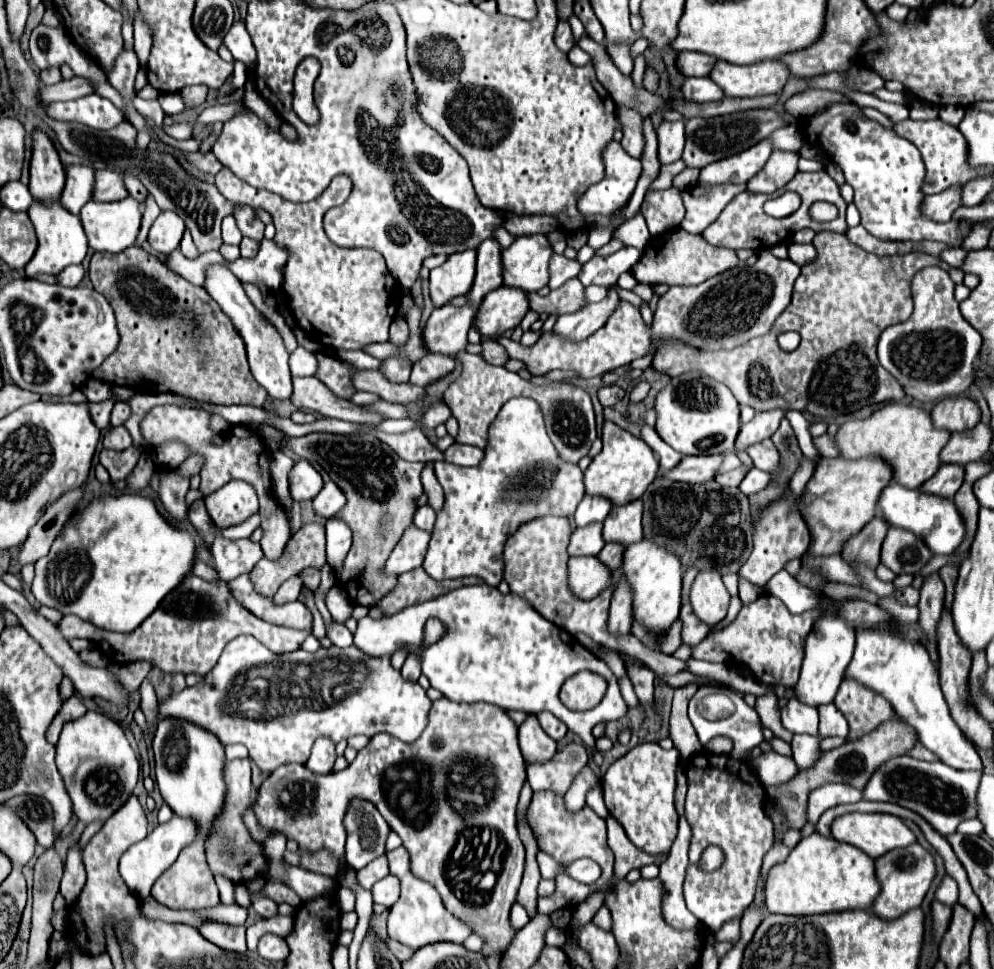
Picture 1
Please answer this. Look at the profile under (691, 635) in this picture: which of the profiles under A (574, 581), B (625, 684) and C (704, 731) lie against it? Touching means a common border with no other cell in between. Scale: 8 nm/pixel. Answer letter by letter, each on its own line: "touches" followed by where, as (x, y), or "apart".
A: apart
B: apart
C: apart

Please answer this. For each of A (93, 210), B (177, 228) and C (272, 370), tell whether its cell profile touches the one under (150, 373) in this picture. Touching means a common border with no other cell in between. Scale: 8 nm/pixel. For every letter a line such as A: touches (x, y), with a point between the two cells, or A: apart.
A: touches (116, 252)
B: touches (154, 252)
C: touches (241, 338)

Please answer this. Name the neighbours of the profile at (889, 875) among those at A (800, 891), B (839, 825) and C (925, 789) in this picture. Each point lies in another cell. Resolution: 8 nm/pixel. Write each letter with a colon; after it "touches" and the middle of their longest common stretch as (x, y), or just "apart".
A: touches (876, 881)
B: touches (893, 849)
C: apart

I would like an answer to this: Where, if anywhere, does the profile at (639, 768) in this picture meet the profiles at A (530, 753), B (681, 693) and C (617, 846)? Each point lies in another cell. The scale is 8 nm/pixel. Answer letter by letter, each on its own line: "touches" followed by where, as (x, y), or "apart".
A: apart
B: touches (679, 753)
C: touches (631, 841)

